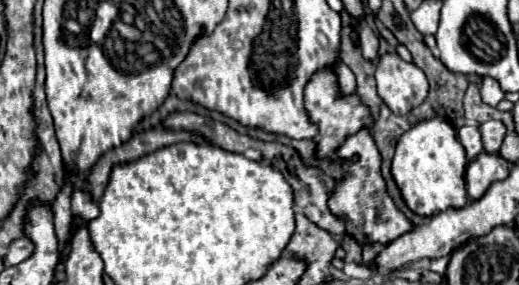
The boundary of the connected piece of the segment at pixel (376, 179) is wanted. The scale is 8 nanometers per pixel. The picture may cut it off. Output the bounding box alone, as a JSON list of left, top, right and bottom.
[328,126,414,248]

